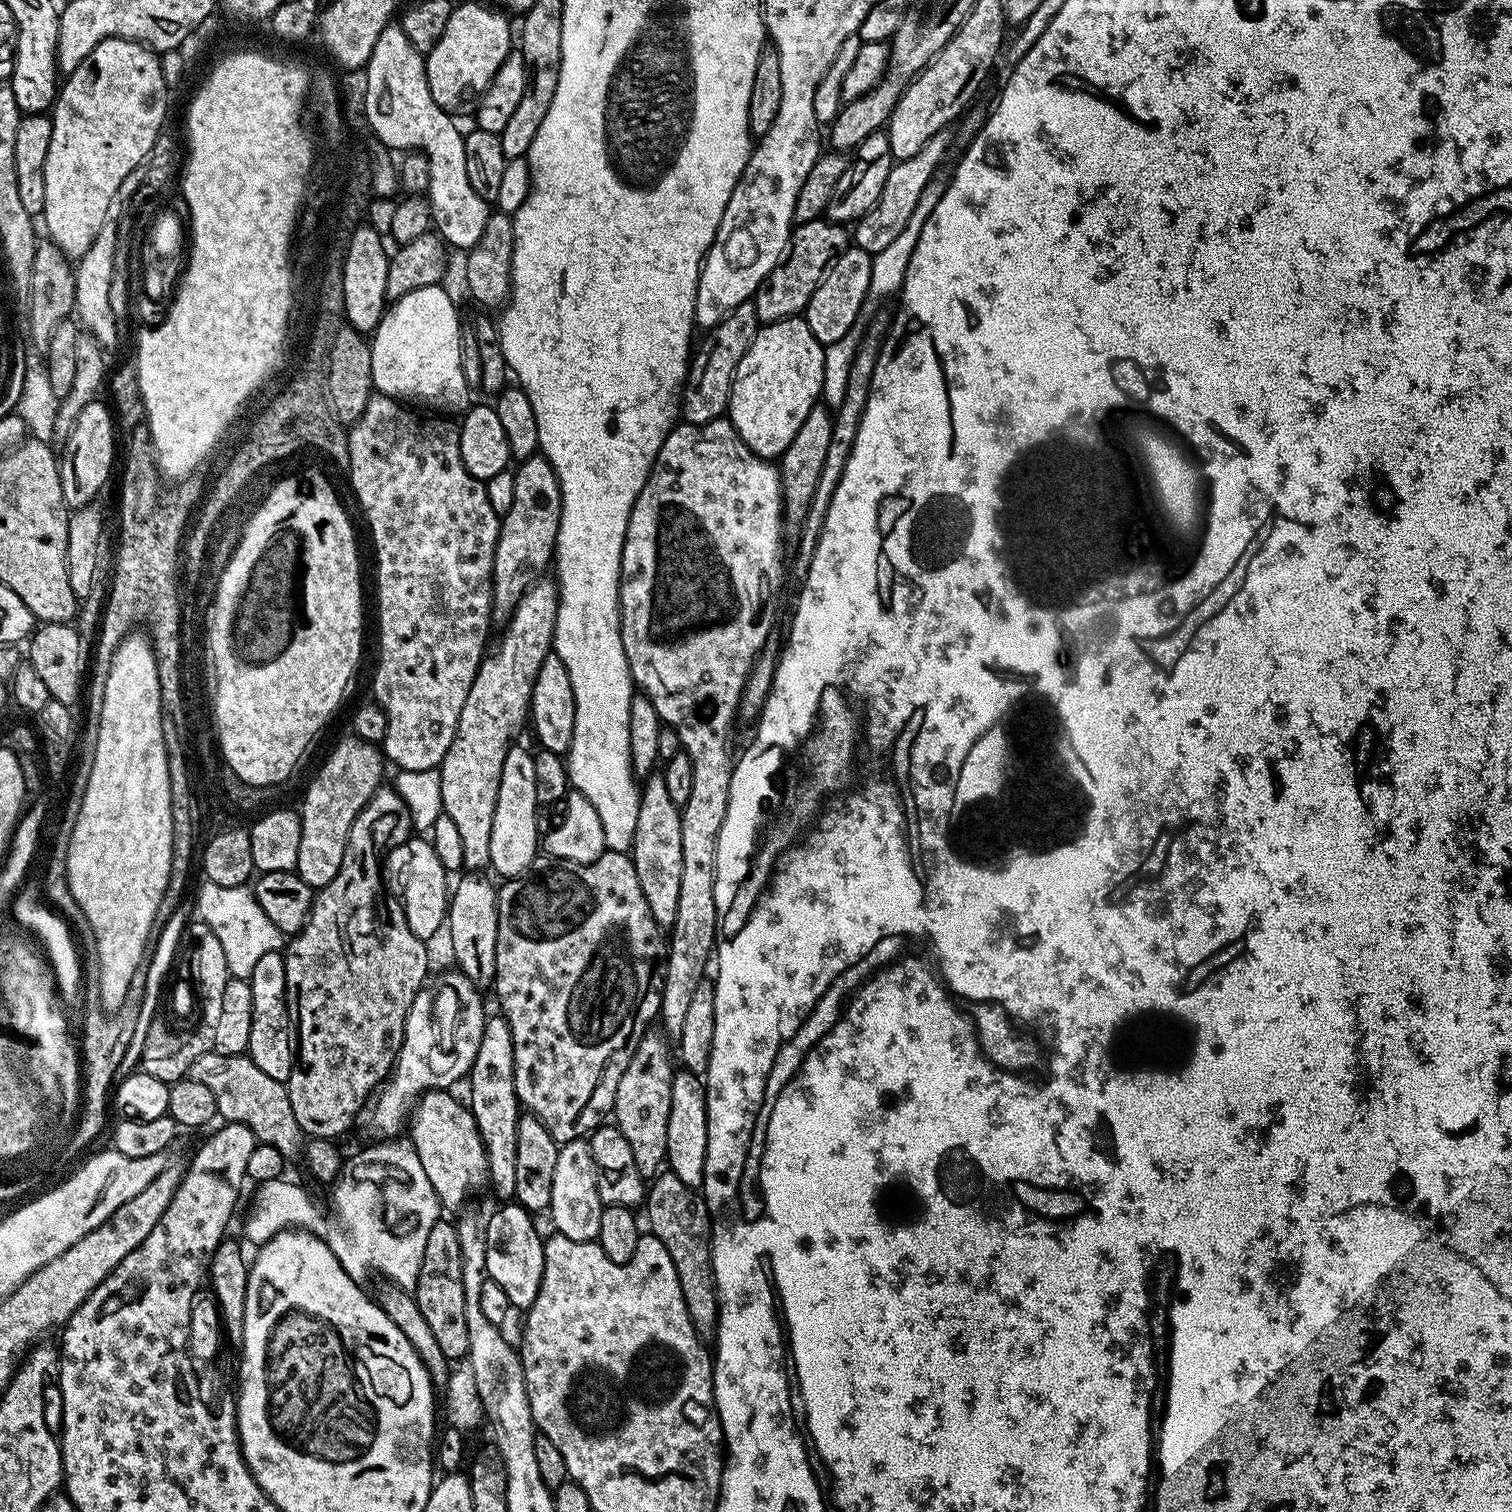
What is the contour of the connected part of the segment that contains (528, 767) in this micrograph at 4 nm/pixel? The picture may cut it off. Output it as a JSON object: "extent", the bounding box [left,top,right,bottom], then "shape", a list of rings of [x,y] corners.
{"extent":[490,759,542,878],"shape":[[[508,759],[502,766],[502,782],[498,782],[498,802],[494,806],[494,826],[490,826],[490,868],[491,871],[496,871],[500,878],[521,876],[538,859],[542,828],[540,832],[536,811],[538,782],[534,782],[534,766],[531,759]]]}

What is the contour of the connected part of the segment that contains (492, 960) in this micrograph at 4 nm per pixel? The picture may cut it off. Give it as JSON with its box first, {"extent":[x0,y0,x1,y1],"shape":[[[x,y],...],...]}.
{"extent":[446,874,498,986],"shape":[[[464,874],[459,877],[460,881],[455,881],[454,887],[450,892],[450,899],[448,902],[448,919],[446,921],[446,936],[448,932],[448,936],[452,939],[452,956],[456,959],[455,967],[459,969],[459,971],[463,972],[464,977],[470,981],[472,981],[473,985],[480,986],[480,984],[488,984],[491,985],[493,981],[496,979],[496,943],[498,942],[498,910],[496,909],[496,897],[498,895],[497,885],[494,883],[491,884],[490,881],[484,877],[484,874]]]}

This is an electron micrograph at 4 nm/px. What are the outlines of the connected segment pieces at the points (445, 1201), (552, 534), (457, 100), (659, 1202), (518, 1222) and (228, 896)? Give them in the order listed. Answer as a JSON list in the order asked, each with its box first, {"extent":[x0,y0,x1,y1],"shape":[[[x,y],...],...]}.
[{"extent":[407,1090,488,1209],"shape":[[[448,1090],[426,1092],[416,1101],[407,1125],[407,1135],[410,1137],[412,1149],[418,1154],[418,1162],[422,1162],[422,1170],[426,1170],[426,1178],[430,1178],[430,1186],[434,1186],[434,1194],[440,1199],[441,1209],[465,1207],[468,1195],[475,1188],[488,1184],[488,1159],[482,1138],[478,1134],[478,1126],[472,1117],[471,1107],[463,1099],[455,1100],[453,1093]]]},{"extent":[492,454,562,625],"shape":[[[535,454],[519,461],[515,465],[512,477],[514,478],[514,502],[510,502],[510,510],[500,521],[500,533],[494,550],[494,566],[492,567],[492,618],[497,625],[507,625],[512,617],[512,611],[526,594],[530,585],[536,583],[545,575],[544,567],[549,567],[556,550],[556,535],[562,514],[562,494],[560,483],[554,474],[554,466],[542,454]]]},{"extent":[426,4,514,113],"shape":[[[459,4],[453,7],[450,22],[442,30],[442,38],[434,50],[426,53],[428,85],[434,102],[444,112],[471,113],[479,105],[484,91],[490,86],[498,66],[514,50],[514,24],[511,24],[499,7],[487,8],[484,4]]]},{"extent":[647,1170,720,1338],"shape":[[[664,1170],[647,1185],[647,1208],[647,1231],[666,1246],[674,1262],[678,1286],[682,1286],[682,1298],[694,1330],[701,1338],[715,1337],[716,1325],[720,1322],[720,1299],[712,1269],[712,1217],[708,1214],[707,1200],[697,1189],[686,1186],[678,1174]]]},{"extent":[486,1202,544,1310],"shape":[[[504,1202],[496,1213],[488,1216],[486,1230],[486,1276],[502,1286],[513,1309],[526,1310],[534,1302],[542,1282],[544,1240],[536,1229],[533,1213],[515,1202]]]},{"extent":[196,882,286,980],"shape":[[[207,882],[201,883],[200,893],[196,896],[196,908],[200,911],[199,919],[206,925],[210,930],[214,930],[214,934],[218,937],[218,942],[222,945],[222,951],[226,954],[226,966],[228,967],[229,977],[237,980],[248,980],[254,974],[254,965],[256,965],[264,955],[270,954],[271,952],[279,952],[285,947],[286,936],[285,933],[278,930],[278,926],[274,926],[274,922],[270,922],[270,918],[266,918],[266,914],[263,913],[262,908],[258,906],[256,901],[255,891],[251,887],[245,886],[239,888],[238,886],[218,886],[217,884],[210,884]]]}]

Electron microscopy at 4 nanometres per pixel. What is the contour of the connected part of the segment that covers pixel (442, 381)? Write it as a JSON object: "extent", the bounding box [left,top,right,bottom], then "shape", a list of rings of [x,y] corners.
{"extent":[370,284,470,414],"shape":[[[440,284],[419,288],[395,301],[370,336],[373,389],[401,402],[417,400],[441,408],[444,414],[463,413],[470,404],[470,389],[462,374],[461,331],[456,304]]]}

